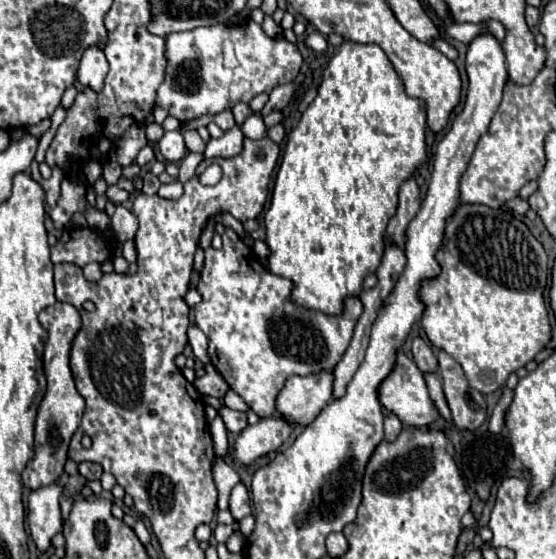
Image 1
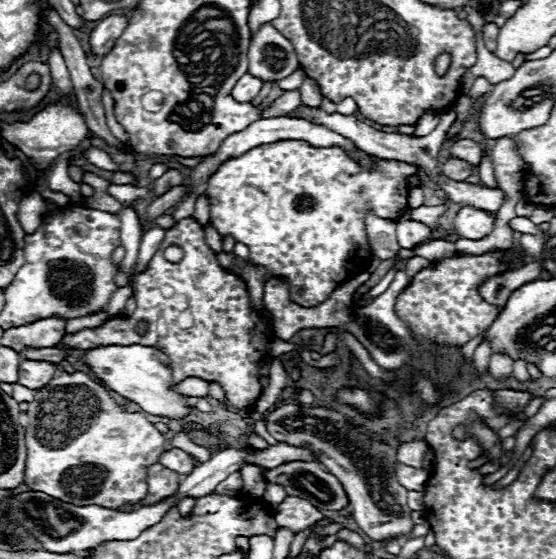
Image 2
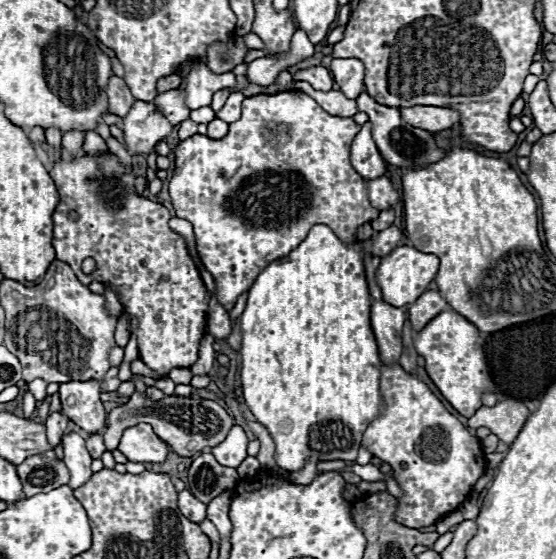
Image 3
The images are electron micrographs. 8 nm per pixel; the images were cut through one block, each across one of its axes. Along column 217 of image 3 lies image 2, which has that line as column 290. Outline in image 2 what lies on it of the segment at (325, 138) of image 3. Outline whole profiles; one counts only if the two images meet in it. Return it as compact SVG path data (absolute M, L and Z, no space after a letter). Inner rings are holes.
M278 140L248 150L244 156L226 160L208 180L210 224L220 234L230 234L250 250L250 260L268 266L268 276L282 276L290 282L290 298L314 308L324 302L348 276L358 274L370 260L370 246L364 228L364 210L370 208L380 218L394 218L408 202L406 178L416 174L416 166L396 160L382 160L378 172L360 168L342 148L314 148L304 140Z

